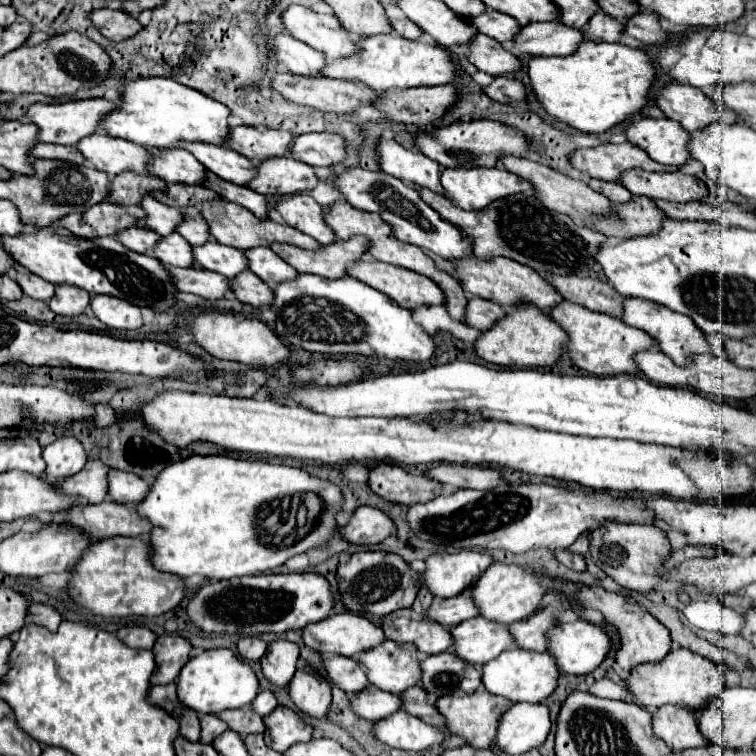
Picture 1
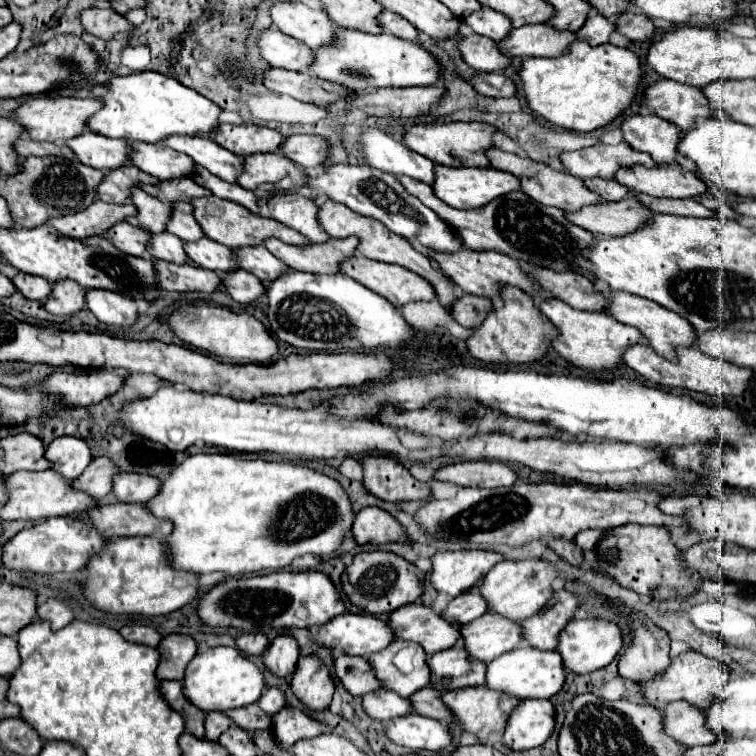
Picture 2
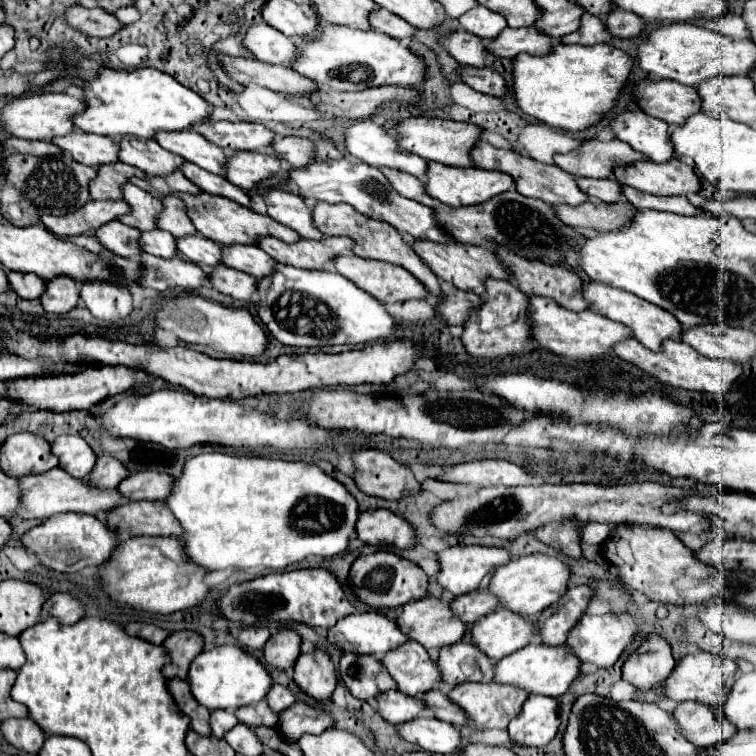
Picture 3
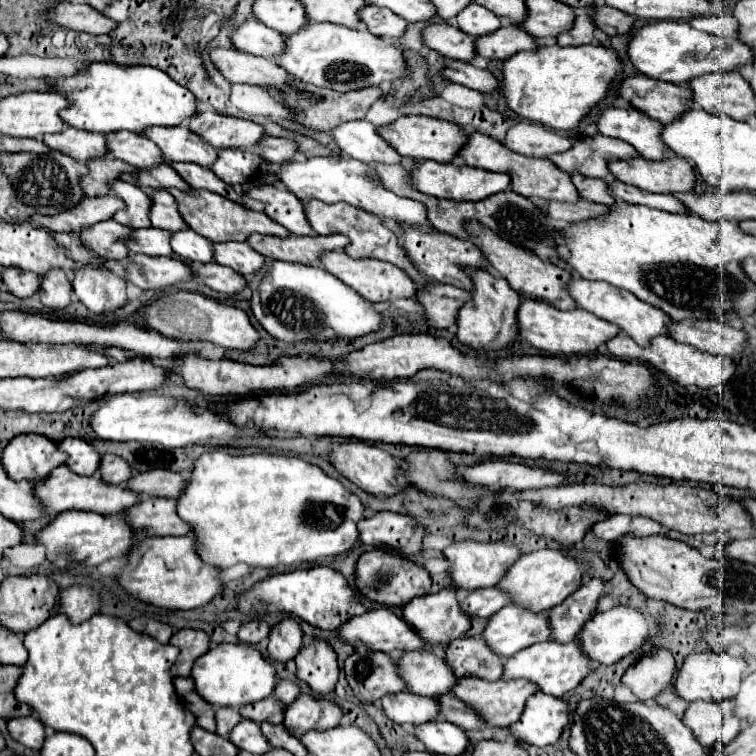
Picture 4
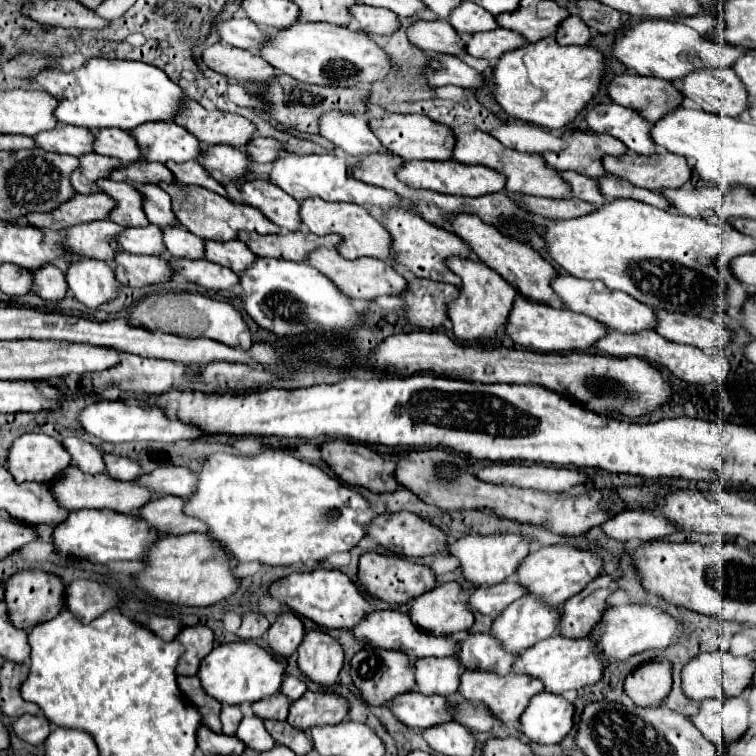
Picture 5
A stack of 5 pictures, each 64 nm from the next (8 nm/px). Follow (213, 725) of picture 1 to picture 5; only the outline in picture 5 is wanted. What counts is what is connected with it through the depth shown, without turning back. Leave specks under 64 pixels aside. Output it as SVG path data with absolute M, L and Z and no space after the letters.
M234 704L232 706L224 706L222 714L220 714L220 720L222 720L222 732L224 734L228 734L228 736L236 734L236 728L238 728L238 724L242 720L240 706L234 706Z

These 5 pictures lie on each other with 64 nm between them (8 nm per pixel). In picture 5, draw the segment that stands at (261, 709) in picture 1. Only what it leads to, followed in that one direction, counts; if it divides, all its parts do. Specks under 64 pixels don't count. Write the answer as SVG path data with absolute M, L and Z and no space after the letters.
M286 676L286 680L282 682L282 688L280 688L290 700L298 700L304 692L306 692L306 684L304 680L296 678L296 676Z

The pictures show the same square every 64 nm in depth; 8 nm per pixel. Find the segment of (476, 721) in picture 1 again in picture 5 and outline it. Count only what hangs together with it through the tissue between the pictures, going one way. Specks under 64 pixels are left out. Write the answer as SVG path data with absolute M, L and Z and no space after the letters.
M464 670L462 674L462 682L458 692L466 698L466 700L474 700L474 702L482 702L486 704L492 714L502 720L502 722L514 722L522 716L522 712L526 710L530 698L534 694L538 694L540 690L544 690L542 680L528 676L528 674L508 674L508 676L498 676L496 672L488 672L488 670Z

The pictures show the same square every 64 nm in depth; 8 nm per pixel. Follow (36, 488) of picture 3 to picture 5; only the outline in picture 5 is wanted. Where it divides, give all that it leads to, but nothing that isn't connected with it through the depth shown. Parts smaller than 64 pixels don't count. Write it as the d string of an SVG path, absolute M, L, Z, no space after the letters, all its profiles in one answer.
M68 466L56 478L56 482L52 482L52 490L54 490L54 496L60 502L60 506L64 506L68 510L108 508L108 510L116 510L122 514L134 514L152 498L152 492L144 484L140 484L138 480L116 480L110 474L86 474L74 466Z

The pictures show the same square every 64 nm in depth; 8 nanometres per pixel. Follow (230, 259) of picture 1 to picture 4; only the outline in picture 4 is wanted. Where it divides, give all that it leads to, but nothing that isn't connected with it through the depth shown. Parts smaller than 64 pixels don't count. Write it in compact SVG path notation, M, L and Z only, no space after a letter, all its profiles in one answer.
M190 228L188 230L180 230L180 232L174 232L170 236L170 246L172 246L172 252L174 256L186 260L186 262L212 262L212 242L198 236L196 232L192 232Z

